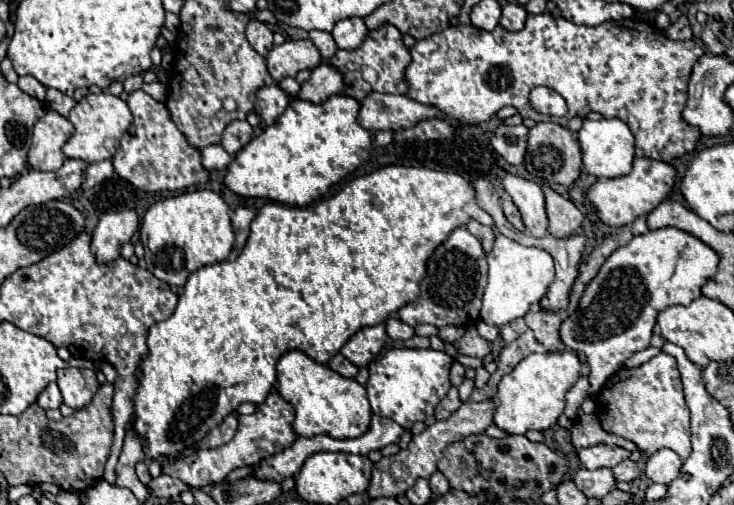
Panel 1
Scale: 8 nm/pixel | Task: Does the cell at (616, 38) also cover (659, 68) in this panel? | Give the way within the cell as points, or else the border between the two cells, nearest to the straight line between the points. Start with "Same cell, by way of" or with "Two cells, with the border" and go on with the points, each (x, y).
Same cell, by way of (639, 63)

